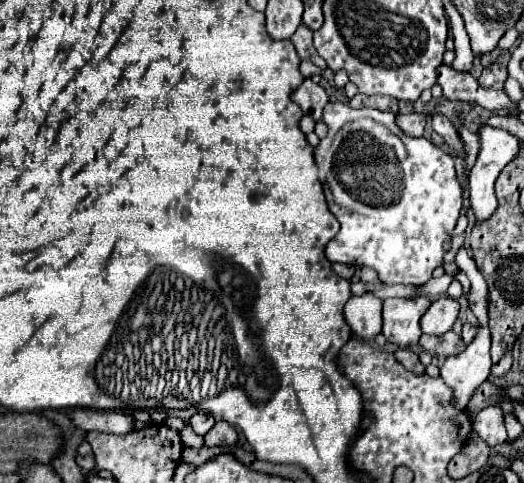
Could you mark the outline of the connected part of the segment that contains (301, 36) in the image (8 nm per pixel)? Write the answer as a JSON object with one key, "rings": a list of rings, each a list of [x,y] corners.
{"rings":[[[300,25],[296,29],[296,33],[292,35],[292,43],[294,43],[300,59],[308,59],[314,65],[318,65],[320,69],[326,69],[326,61],[322,61],[322,57],[316,53],[316,49],[312,45],[312,31],[306,25]]]}

